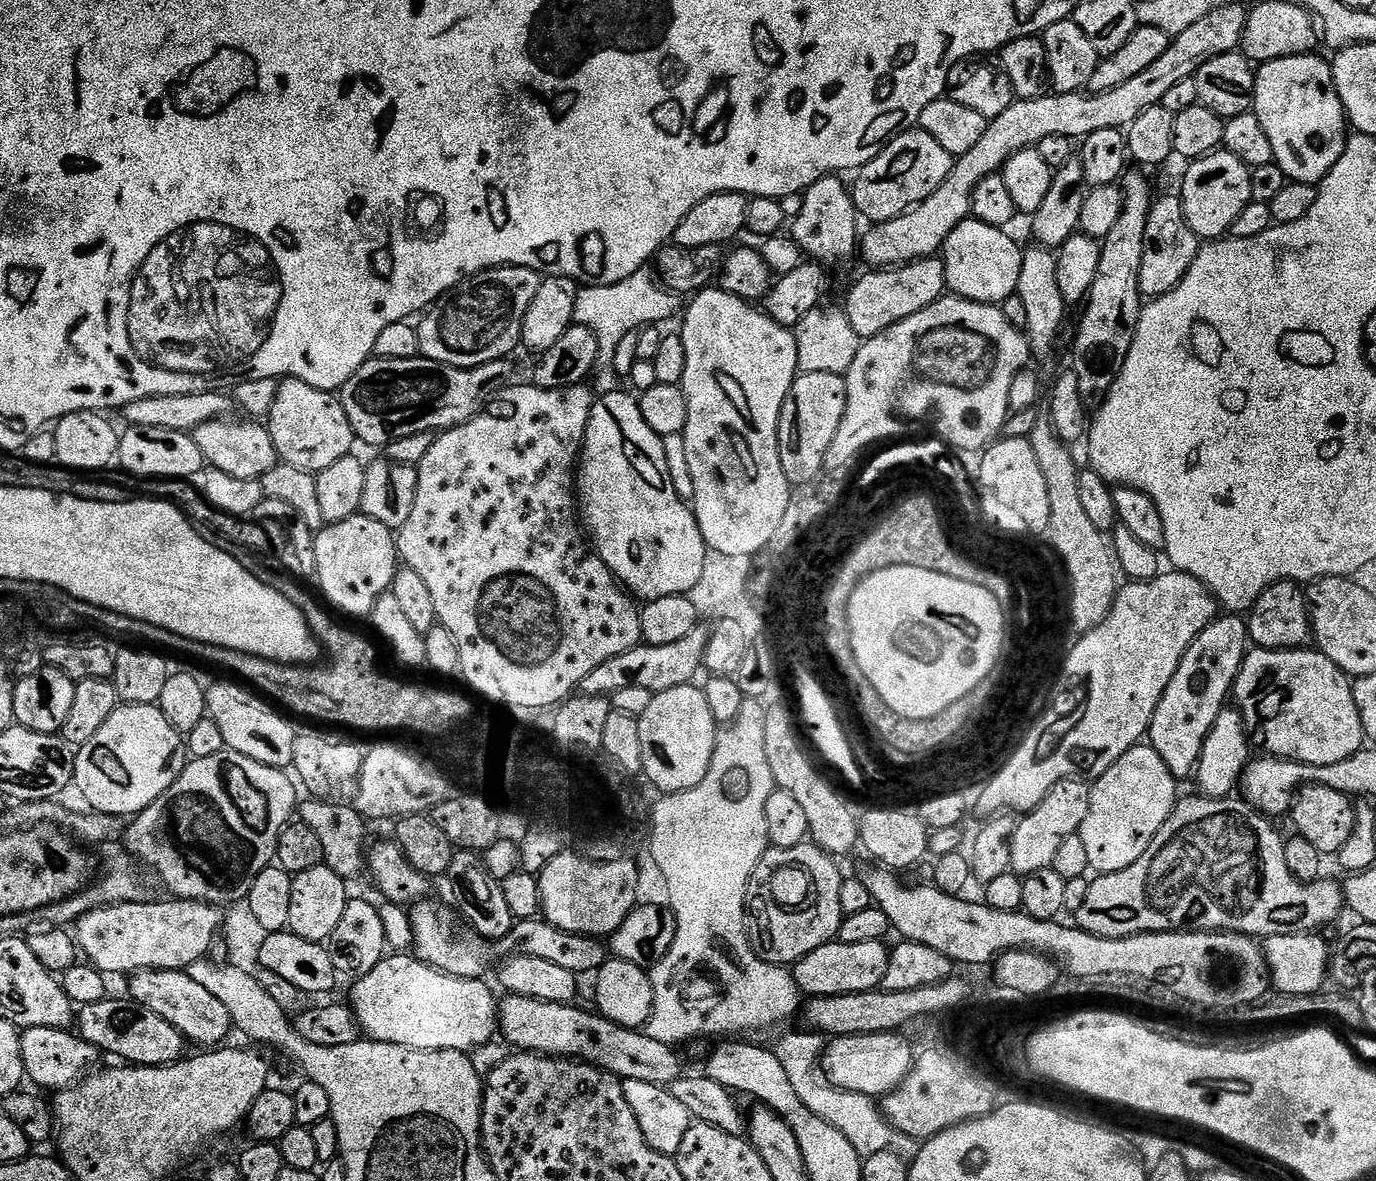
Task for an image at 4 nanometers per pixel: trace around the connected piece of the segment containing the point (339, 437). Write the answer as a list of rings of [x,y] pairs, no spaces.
[[[284,378],[279,381],[274,406],[266,417],[266,427],[277,457],[285,464],[298,466],[298,470],[313,474],[321,472],[353,451],[350,418],[346,418],[339,395],[306,386],[301,380]]]

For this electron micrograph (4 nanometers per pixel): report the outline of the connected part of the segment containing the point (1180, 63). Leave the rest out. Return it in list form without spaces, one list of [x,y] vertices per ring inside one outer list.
[[[1240,2],[1230,6],[1218,6],[1210,10],[1194,26],[1182,30],[1182,34],[1171,37],[1164,53],[1157,58],[1142,74],[1122,82],[1122,86],[1114,86],[1114,90],[1105,92],[1071,92],[1062,94],[1052,92],[1033,100],[1015,99],[998,118],[988,121],[986,134],[978,141],[978,146],[966,150],[953,163],[950,174],[930,198],[926,198],[915,208],[909,208],[893,220],[876,222],[868,233],[863,233],[858,244],[858,252],[872,270],[894,268],[901,264],[909,264],[911,260],[924,260],[928,256],[936,256],[943,249],[946,238],[964,220],[972,215],[972,195],[974,186],[982,182],[982,178],[995,176],[1003,169],[1004,163],[1018,150],[1031,148],[1042,138],[1070,136],[1073,141],[1083,141],[1084,137],[1094,134],[1094,130],[1107,128],[1127,129],[1129,124],[1142,114],[1142,110],[1150,110],[1150,106],[1160,104],[1162,97],[1178,82],[1195,76],[1198,69],[1206,66],[1210,58],[1218,58],[1227,52],[1237,51],[1244,38],[1244,26],[1248,21],[1249,9],[1243,8]]]

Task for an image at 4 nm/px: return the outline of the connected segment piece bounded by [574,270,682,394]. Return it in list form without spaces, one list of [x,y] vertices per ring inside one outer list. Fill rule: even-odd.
[[[641,270],[630,274],[630,278],[622,278],[622,282],[593,283],[588,286],[592,288],[581,287],[577,291],[574,306],[575,323],[586,326],[596,335],[600,351],[599,363],[604,364],[604,369],[601,367],[594,376],[594,381],[596,380],[594,388],[597,393],[617,391],[618,377],[616,371],[610,366],[614,362],[614,350],[618,350],[618,342],[622,342],[622,338],[626,338],[626,334],[645,326],[663,325],[663,320],[668,320],[676,311],[678,311],[677,313],[681,311],[682,304],[676,301],[679,300],[677,293],[669,292],[658,279],[655,271],[648,271]]]

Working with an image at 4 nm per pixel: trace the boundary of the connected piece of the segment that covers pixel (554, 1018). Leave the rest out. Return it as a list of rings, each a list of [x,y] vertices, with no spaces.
[[[511,994],[505,995],[498,1004],[498,1032],[502,1037],[505,1036],[510,1043],[513,1044],[513,1049],[519,1050],[524,1054],[539,1054],[542,1056],[554,1056],[557,1058],[571,1058],[579,1060],[586,1064],[594,1064],[596,1067],[601,1068],[603,1072],[609,1072],[611,1076],[620,1077],[621,1081],[625,1080],[637,1080],[638,1082],[654,1082],[655,1084],[669,1085],[673,1084],[682,1074],[682,1068],[680,1068],[680,1056],[675,1047],[671,1044],[663,1044],[662,1042],[654,1042],[654,1038],[650,1038],[647,1031],[637,1030],[635,1028],[623,1028],[618,1026],[614,1022],[605,1020],[603,1016],[597,1014],[595,1011],[589,1010],[589,1012],[583,1012],[582,1009],[576,1008],[572,1004],[551,1004],[550,1002],[542,1002],[541,1000],[535,1000],[534,998],[522,998],[521,996],[514,996]]]

